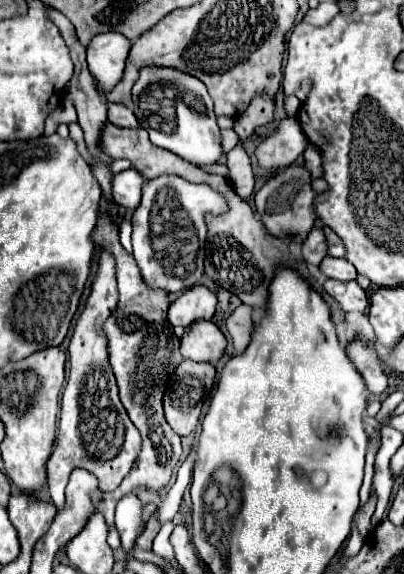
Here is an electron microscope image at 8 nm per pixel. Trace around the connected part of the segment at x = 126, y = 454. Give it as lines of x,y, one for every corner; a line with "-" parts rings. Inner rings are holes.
101,252
99,272
91,286
85,310
81,312
69,344
69,380
61,396
59,426
53,444
53,454
47,464
49,496
57,508
66,502
65,489
73,468
93,472
103,486
103,492
115,490
129,474
135,454
139,452
141,436
131,424
117,390
117,380
109,364
109,342
103,332
103,322
111,316
119,300
115,258
111,252

